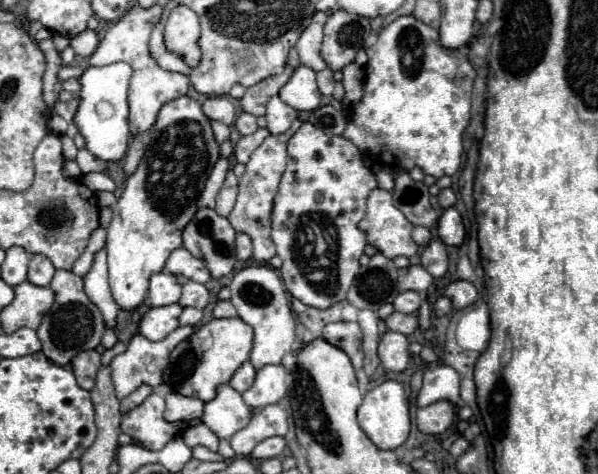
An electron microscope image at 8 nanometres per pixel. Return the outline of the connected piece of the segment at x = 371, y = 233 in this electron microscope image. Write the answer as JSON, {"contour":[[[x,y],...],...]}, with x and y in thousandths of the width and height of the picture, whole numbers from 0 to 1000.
{"contour":[[[627,397],[614,418],[614,456],[600,473],[614,489],[614,511],[647,544],[691,544],[701,519],[687,502],[691,473],[654,426],[654,405]]]}

